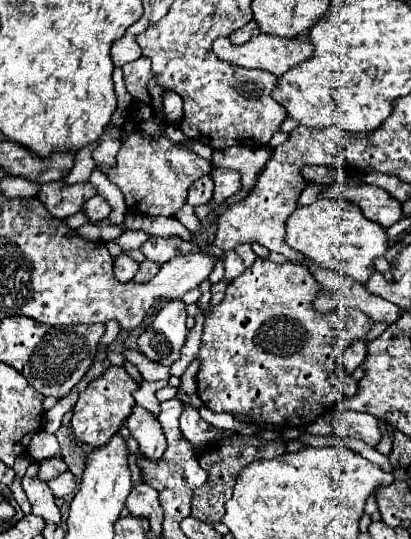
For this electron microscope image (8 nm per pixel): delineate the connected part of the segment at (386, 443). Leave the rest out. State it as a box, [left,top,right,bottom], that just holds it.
[376,420,392,456]

